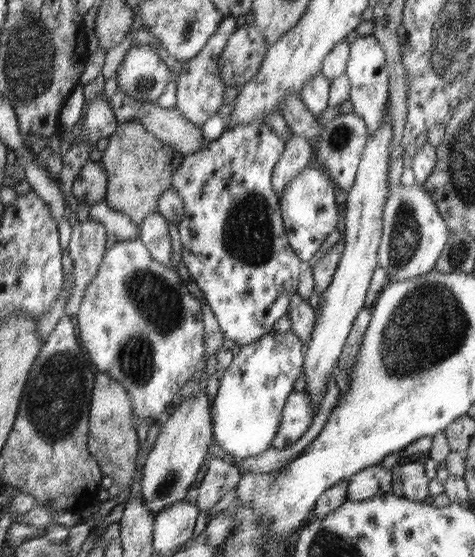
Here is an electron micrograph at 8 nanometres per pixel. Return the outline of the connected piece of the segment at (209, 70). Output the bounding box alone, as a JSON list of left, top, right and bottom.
[175,16,238,126]

